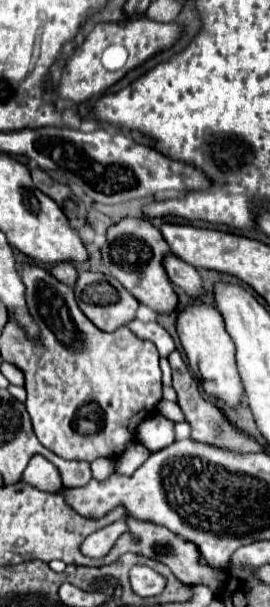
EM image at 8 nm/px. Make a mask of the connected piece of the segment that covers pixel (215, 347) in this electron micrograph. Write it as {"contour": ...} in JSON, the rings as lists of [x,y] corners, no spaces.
{"contour":[[[198,300],[180,312],[176,326],[188,362],[198,362],[198,378],[202,382],[204,392],[210,398],[226,404],[230,410],[238,410],[240,400],[244,398],[244,386],[240,382],[236,362],[234,362],[234,342],[226,332],[222,314],[210,302]]]}

